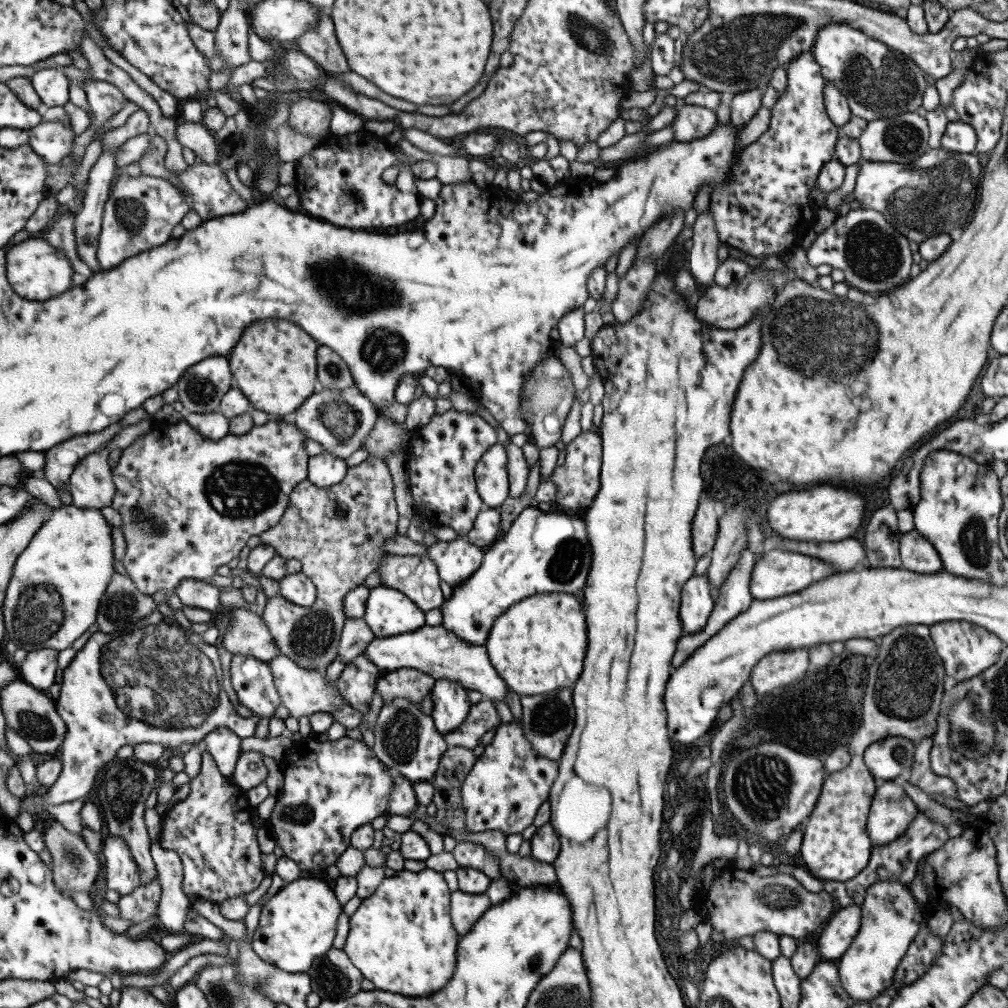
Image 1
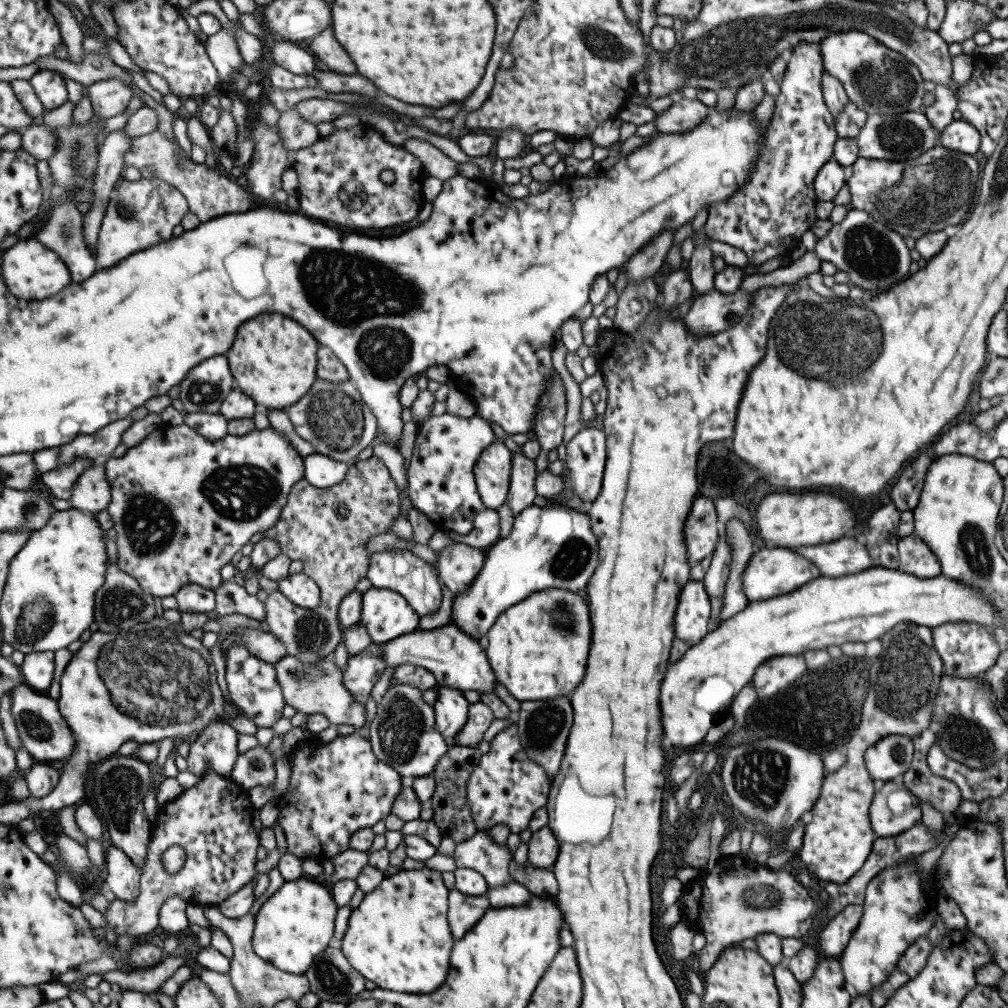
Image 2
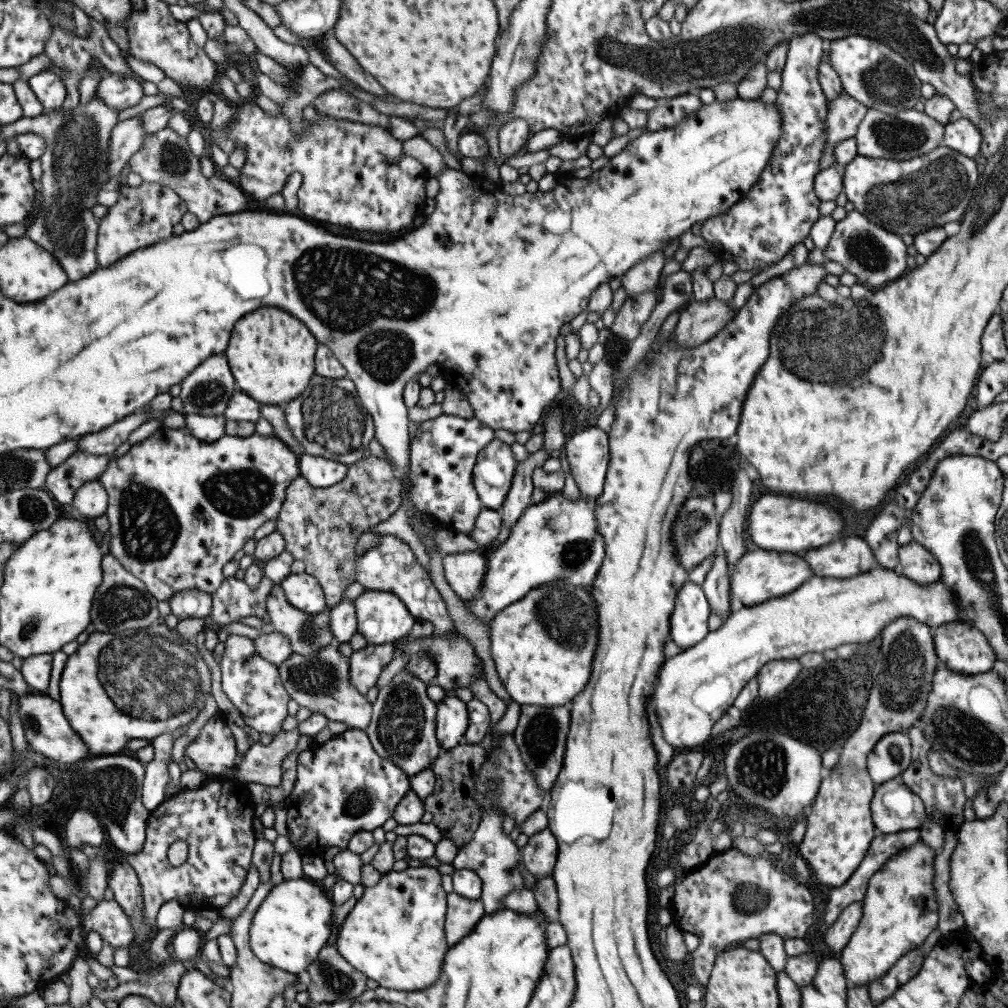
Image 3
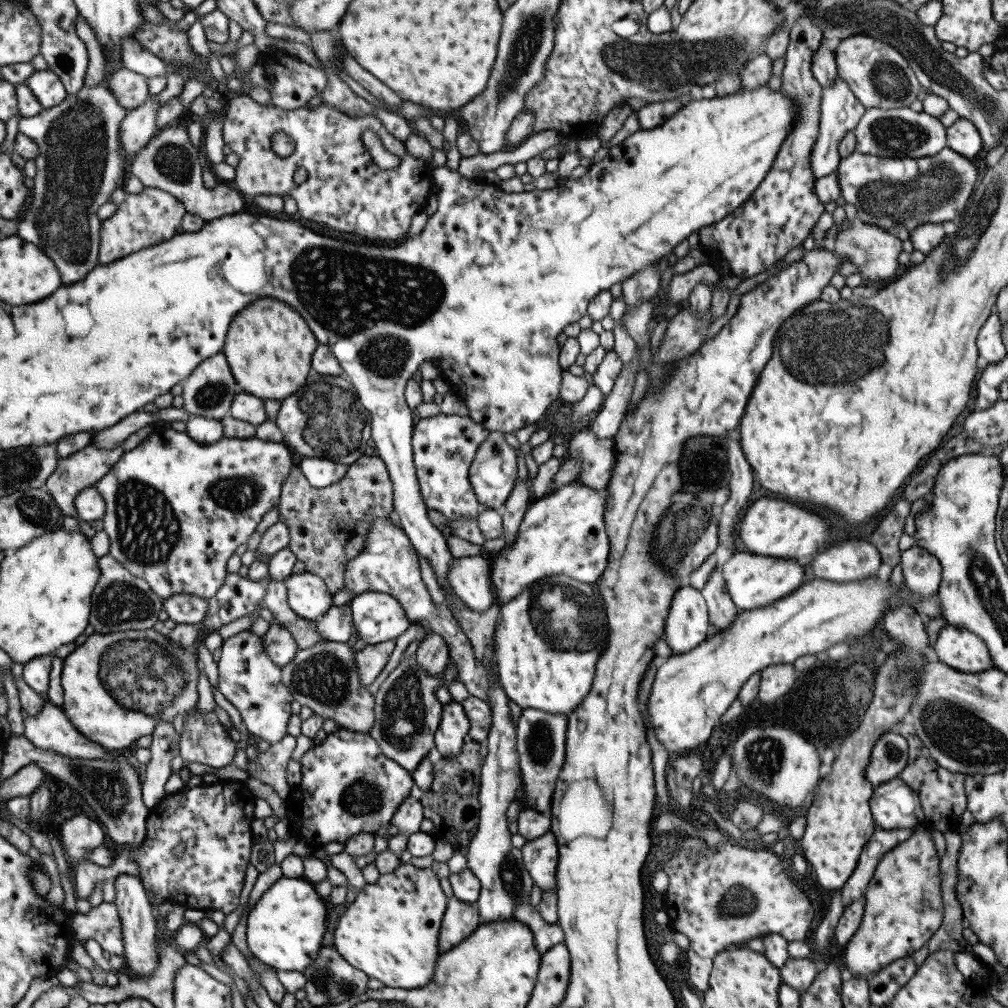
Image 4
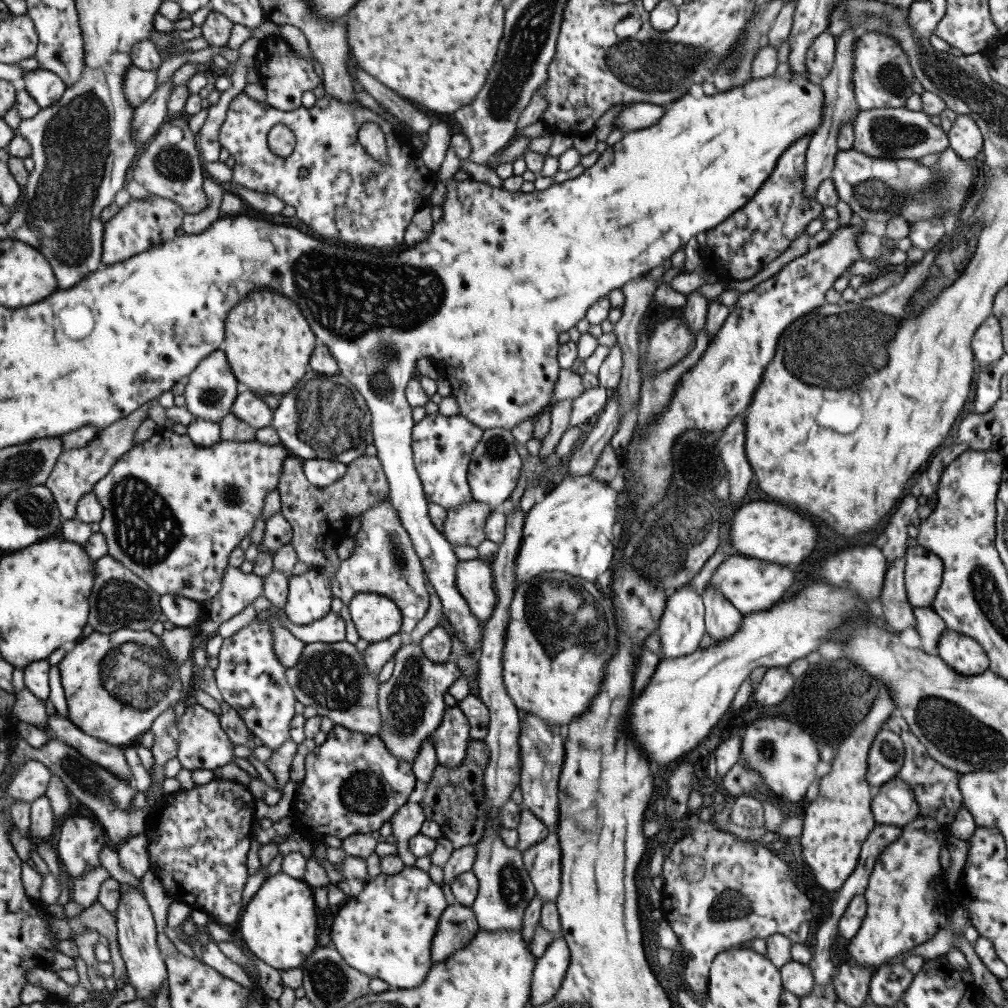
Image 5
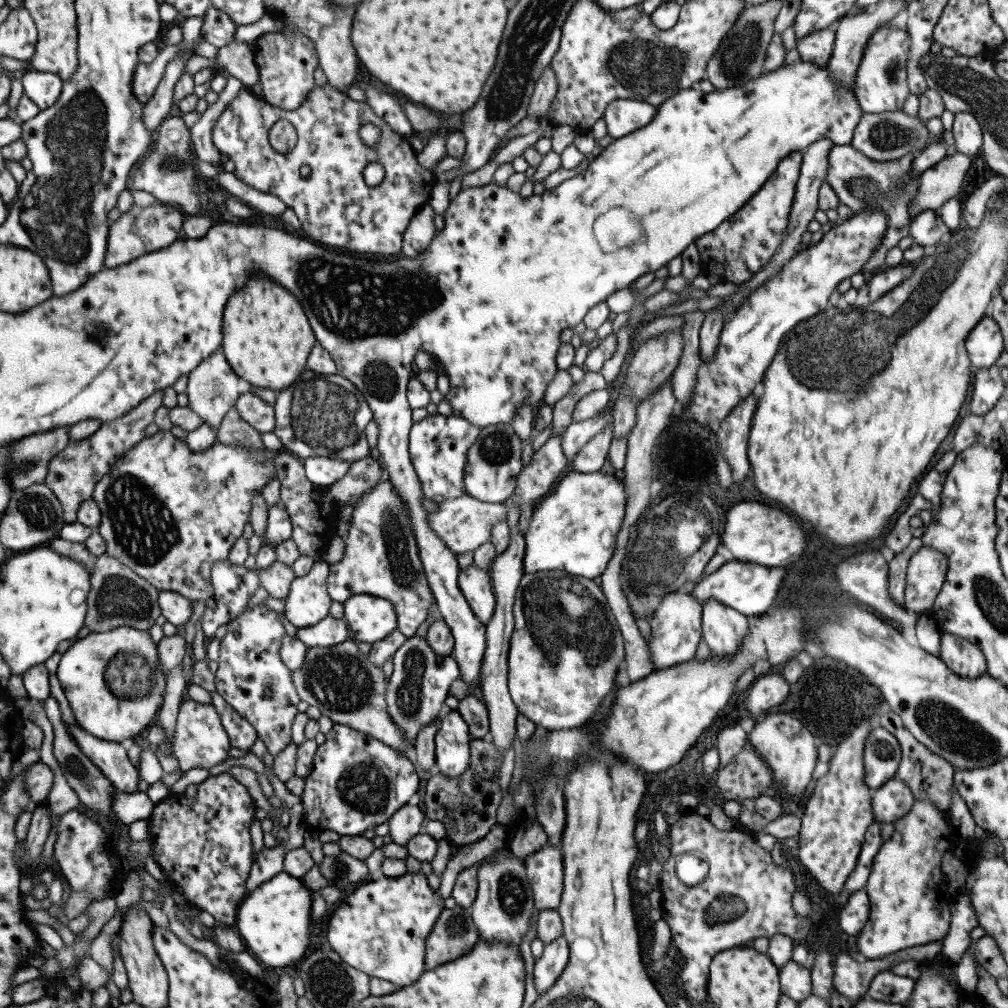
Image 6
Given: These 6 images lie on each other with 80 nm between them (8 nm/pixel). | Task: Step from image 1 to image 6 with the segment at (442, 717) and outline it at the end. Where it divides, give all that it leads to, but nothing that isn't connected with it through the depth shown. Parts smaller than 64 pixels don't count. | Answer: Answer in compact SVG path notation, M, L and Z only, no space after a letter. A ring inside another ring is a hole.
M450 710L438 720L434 734L434 769L445 780L457 780L469 768L470 741L467 725L456 710Z

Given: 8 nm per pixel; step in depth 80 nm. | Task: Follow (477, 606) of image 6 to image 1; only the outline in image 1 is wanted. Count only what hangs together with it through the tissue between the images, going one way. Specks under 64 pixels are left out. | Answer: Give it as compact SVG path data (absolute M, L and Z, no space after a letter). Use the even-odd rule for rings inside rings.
M457 536L451 541L435 541L426 548L438 577L451 588L471 577L483 556L483 548L473 546L465 536Z

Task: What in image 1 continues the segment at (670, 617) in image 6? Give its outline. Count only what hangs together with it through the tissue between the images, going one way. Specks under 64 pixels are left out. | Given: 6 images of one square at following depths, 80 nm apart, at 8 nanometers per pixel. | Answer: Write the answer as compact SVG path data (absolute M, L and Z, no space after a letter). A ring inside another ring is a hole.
M705 573L691 575L683 583L679 607L679 620L683 634L696 633L705 626L714 605L709 588L710 584Z

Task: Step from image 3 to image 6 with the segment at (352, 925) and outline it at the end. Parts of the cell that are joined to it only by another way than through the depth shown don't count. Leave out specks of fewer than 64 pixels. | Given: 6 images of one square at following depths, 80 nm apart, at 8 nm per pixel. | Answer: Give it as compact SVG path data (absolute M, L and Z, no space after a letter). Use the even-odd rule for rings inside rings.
M405 872L397 878L387 878L379 874L375 880L367 879L361 886L354 885L345 893L328 920L325 938L330 949L334 950L351 968L402 988L415 982L425 969L425 939L443 910L443 900L437 891L429 888L426 875L421 872Z

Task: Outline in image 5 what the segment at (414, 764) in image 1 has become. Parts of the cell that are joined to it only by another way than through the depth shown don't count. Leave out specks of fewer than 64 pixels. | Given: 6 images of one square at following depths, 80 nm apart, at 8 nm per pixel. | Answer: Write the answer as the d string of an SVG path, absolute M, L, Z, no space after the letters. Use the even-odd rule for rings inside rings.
M414 642L403 643L395 652L391 676L379 684L376 696L380 716L378 737L393 757L409 764L413 763L421 743L430 738L430 734L441 722L447 707L443 703L443 694L455 679L462 676L452 659L433 664L420 650L421 647Z

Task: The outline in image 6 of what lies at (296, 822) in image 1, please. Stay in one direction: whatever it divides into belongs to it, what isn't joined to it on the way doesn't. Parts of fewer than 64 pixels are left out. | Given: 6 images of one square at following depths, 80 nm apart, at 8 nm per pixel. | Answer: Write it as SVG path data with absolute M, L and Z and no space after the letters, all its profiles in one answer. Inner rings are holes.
M334 724L324 734L324 741L311 758L311 770L305 777L301 794L301 807L305 815L306 828L317 834L322 830L333 830L338 835L357 836L365 830L374 829L407 804L417 793L419 778L406 756L395 752L380 740L368 734L353 730L344 724Z

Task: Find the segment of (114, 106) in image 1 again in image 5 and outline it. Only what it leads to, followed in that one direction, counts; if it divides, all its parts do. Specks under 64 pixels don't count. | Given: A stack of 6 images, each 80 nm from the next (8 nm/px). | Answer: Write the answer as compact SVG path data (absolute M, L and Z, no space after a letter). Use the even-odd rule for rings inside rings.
M135 67L125 70L122 91L129 106L139 106L156 88L157 71L143 71Z

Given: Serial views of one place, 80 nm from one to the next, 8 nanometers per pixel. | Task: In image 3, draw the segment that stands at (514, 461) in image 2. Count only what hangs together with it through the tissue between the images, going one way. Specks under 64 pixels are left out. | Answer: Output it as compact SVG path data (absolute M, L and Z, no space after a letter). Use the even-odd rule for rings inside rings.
M540 448L540 450L528 454L528 457L522 462L516 463L509 490L499 508L502 524L508 531L521 516L523 510L531 504L531 490L534 488L531 473L537 467L541 467L549 454L549 451Z

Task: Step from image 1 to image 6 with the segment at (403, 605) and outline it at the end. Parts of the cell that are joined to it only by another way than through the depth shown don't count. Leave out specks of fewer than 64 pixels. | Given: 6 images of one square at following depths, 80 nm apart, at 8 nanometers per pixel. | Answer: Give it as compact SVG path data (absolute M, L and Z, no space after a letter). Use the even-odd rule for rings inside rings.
M353 595L345 600L342 606L343 620L349 624L355 642L376 643L397 628L396 614L388 600L371 595Z

